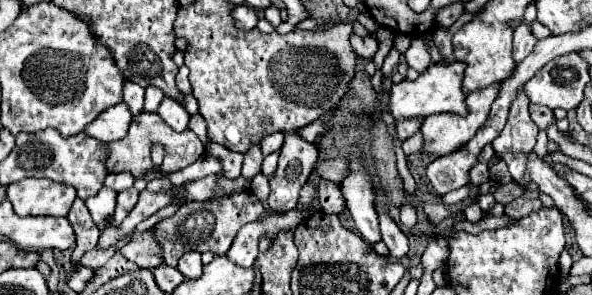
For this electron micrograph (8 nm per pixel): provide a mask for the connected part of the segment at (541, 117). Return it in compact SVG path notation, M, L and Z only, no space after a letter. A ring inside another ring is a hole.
M529 104L529 114L531 114L531 120L533 120L541 130L549 128L551 120L555 118L551 110L547 110L545 106L537 106L537 104Z

